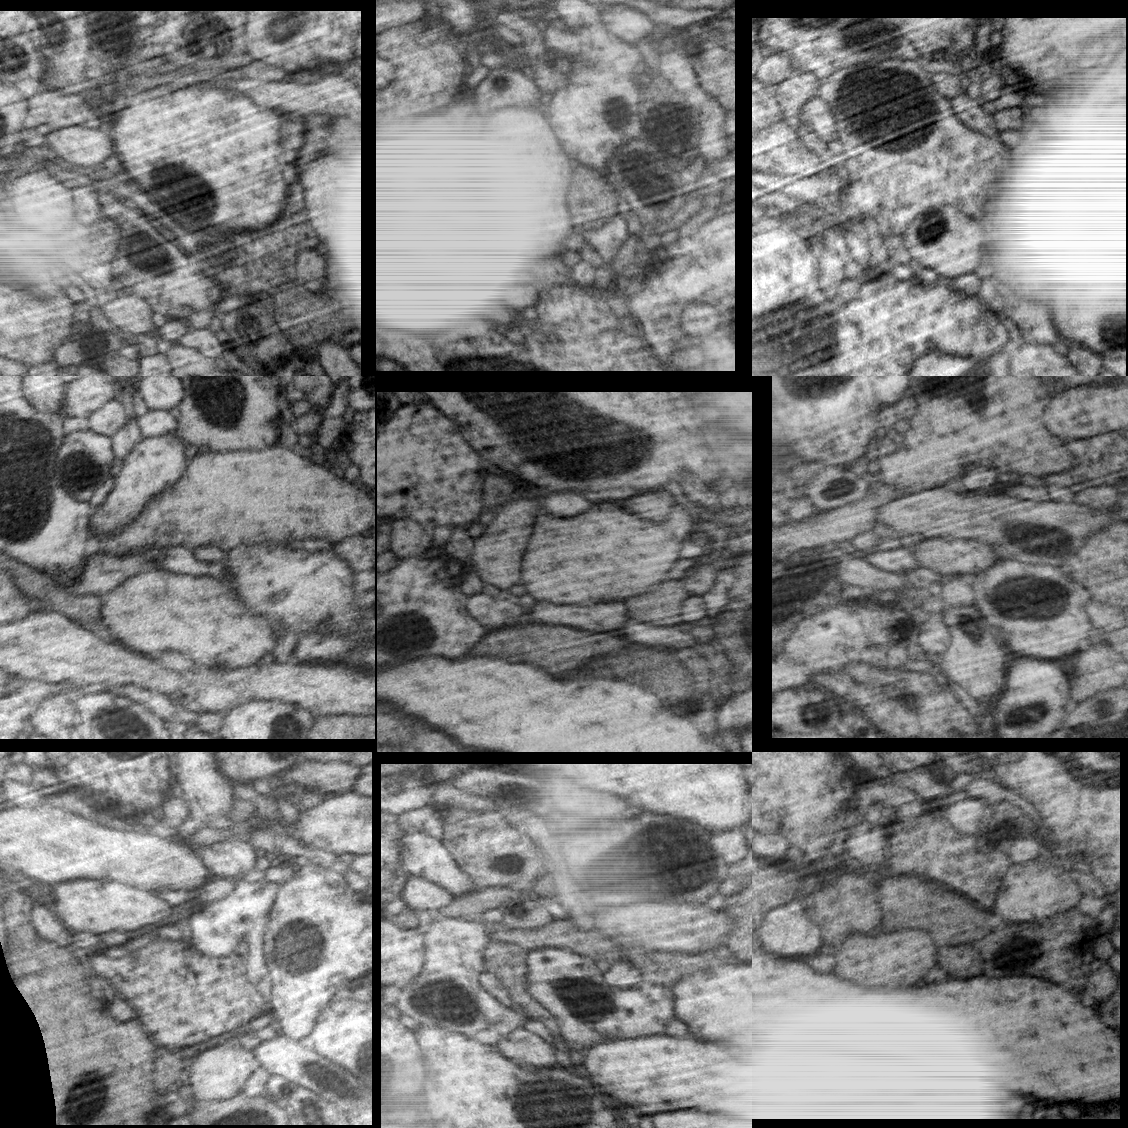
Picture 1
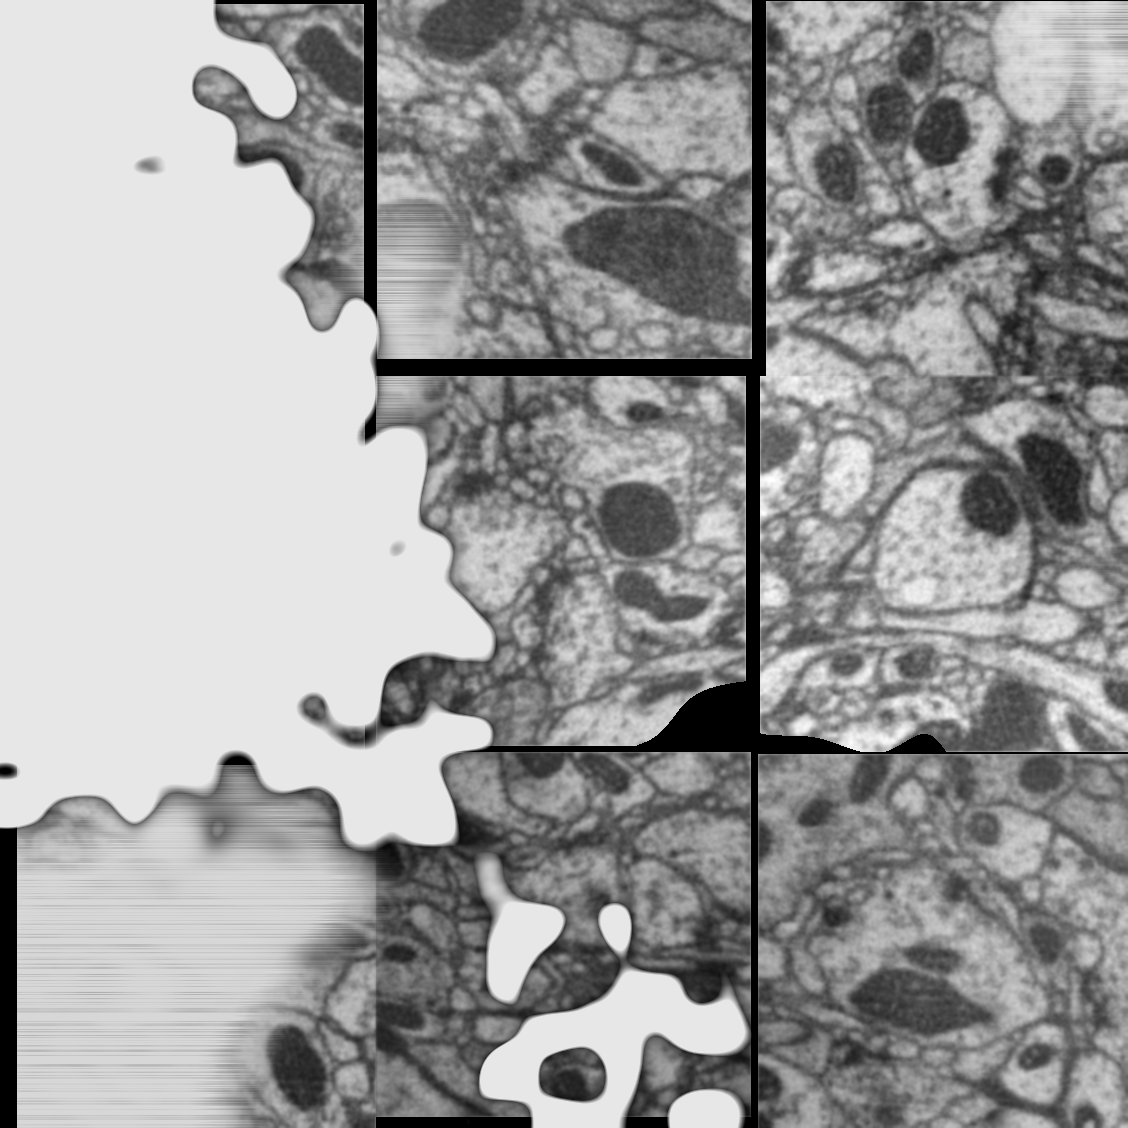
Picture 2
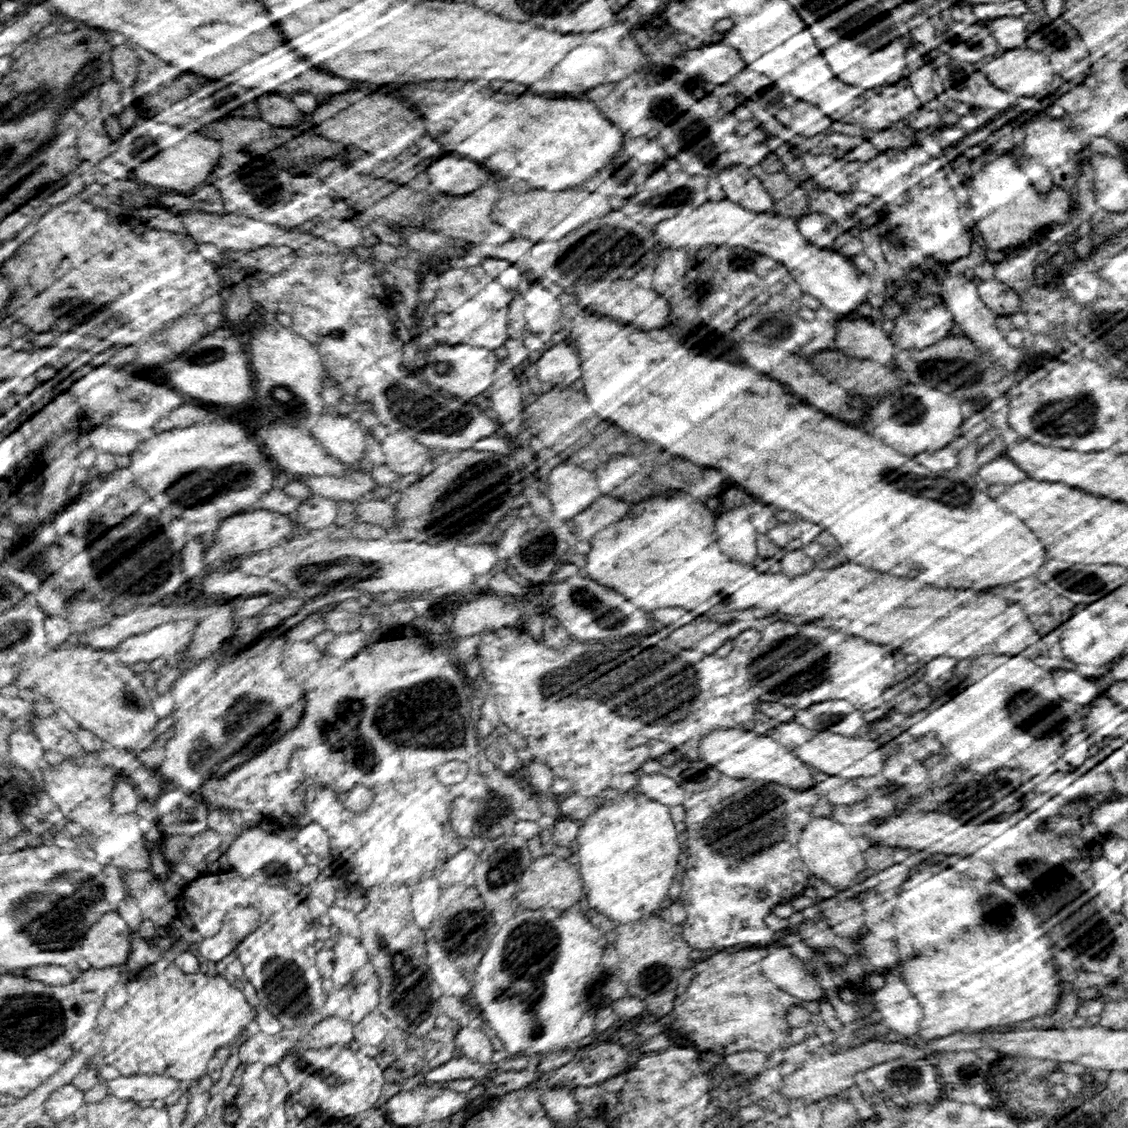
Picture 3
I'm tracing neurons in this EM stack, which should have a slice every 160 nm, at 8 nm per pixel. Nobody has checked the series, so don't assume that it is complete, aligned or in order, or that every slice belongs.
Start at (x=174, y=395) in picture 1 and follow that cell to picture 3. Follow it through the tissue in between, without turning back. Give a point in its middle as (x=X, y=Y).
(x=1106, y=720)

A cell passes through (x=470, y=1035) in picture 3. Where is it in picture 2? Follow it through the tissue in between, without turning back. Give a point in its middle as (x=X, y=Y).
(x=884, y=202)

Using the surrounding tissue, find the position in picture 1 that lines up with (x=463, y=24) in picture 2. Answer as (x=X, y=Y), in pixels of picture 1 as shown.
(x=808, y=578)

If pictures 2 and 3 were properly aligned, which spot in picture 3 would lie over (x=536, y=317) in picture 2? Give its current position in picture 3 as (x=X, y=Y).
(x=522, y=766)

